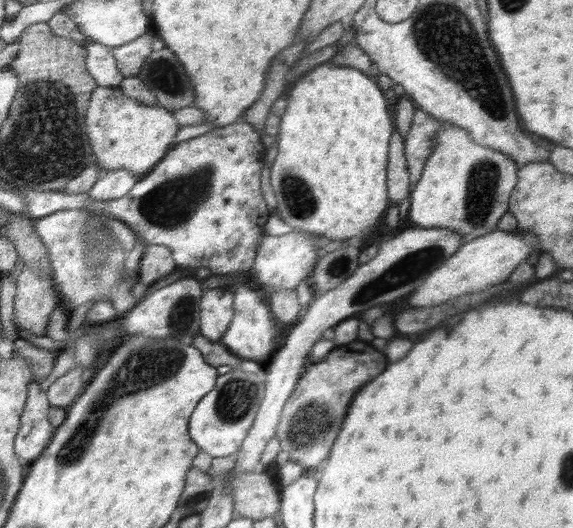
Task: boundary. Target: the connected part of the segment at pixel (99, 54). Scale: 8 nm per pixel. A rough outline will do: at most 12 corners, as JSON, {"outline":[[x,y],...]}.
{"outline":[[87,38],[86,69],[100,87],[118,87],[125,77],[113,47]]}

